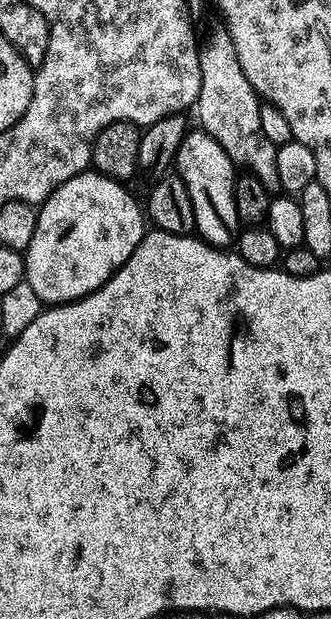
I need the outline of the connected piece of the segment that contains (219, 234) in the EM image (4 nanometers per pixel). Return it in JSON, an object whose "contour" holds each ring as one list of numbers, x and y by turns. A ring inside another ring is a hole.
{"contour":[[190,129,178,146,175,173,183,180,183,184,187,184,191,208,195,208,196,233,210,246,232,247,239,233,239,219,233,195,238,175,233,174,233,170,235,163,227,156,227,152,223,152,219,140,211,137,206,130]]}

